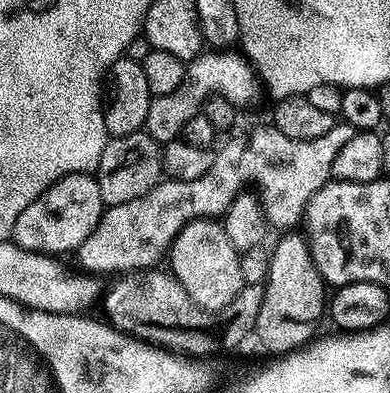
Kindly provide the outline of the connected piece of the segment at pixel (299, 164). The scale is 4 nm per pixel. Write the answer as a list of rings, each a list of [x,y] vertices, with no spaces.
[[[337,123],[325,131],[325,135],[318,139],[306,141],[305,139],[289,139],[289,135],[281,135],[274,127],[255,129],[247,137],[230,136],[222,148],[216,150],[214,161],[204,175],[195,180],[173,180],[171,178],[160,180],[145,195],[136,199],[129,199],[126,203],[108,206],[97,223],[97,227],[90,233],[88,239],[79,245],[75,257],[78,258],[80,268],[95,275],[111,271],[120,273],[137,273],[156,268],[162,258],[170,252],[175,237],[188,223],[195,220],[212,220],[220,218],[232,205],[236,197],[246,189],[252,189],[258,198],[259,206],[263,209],[263,218],[267,220],[272,230],[291,231],[302,222],[303,212],[307,209],[309,199],[321,187],[325,187],[332,180],[331,167],[337,151],[357,132],[351,125]]]

